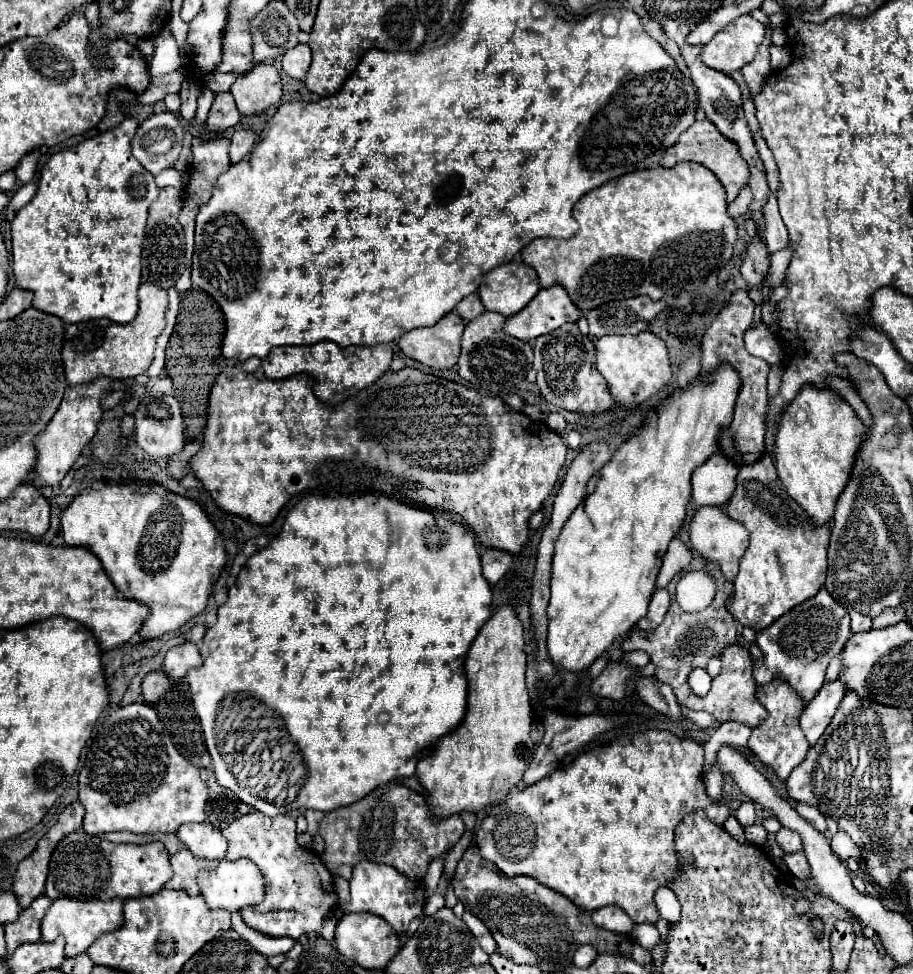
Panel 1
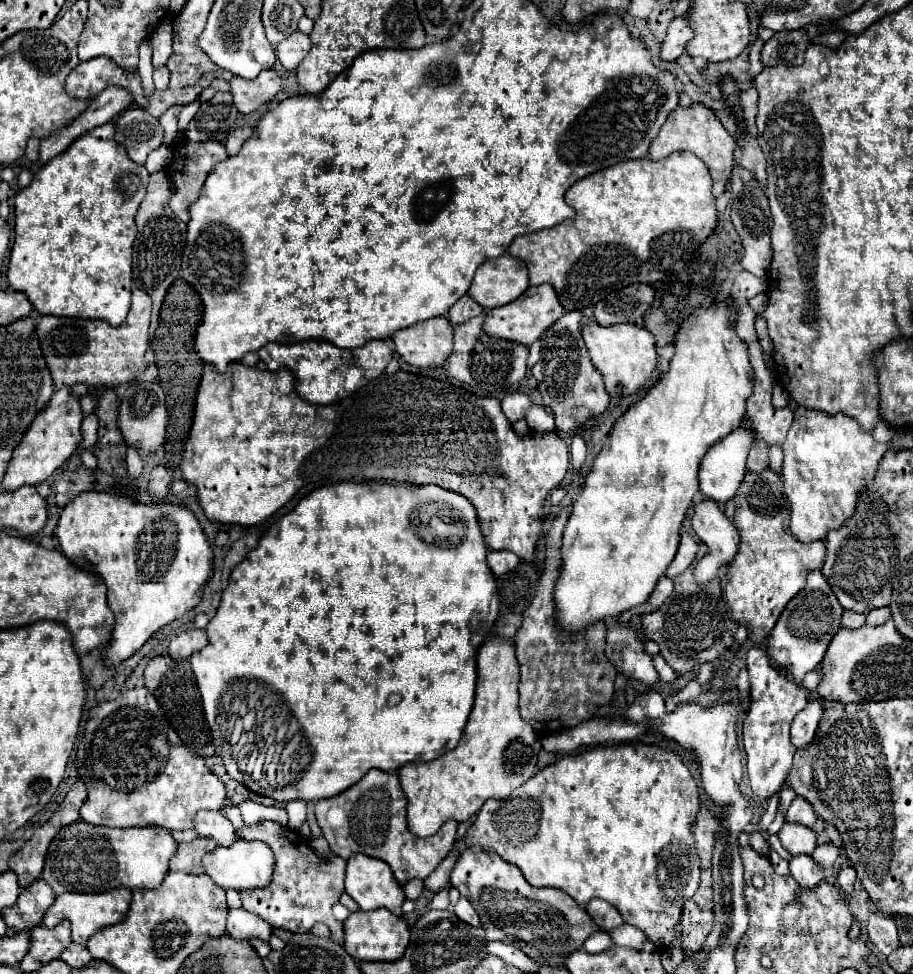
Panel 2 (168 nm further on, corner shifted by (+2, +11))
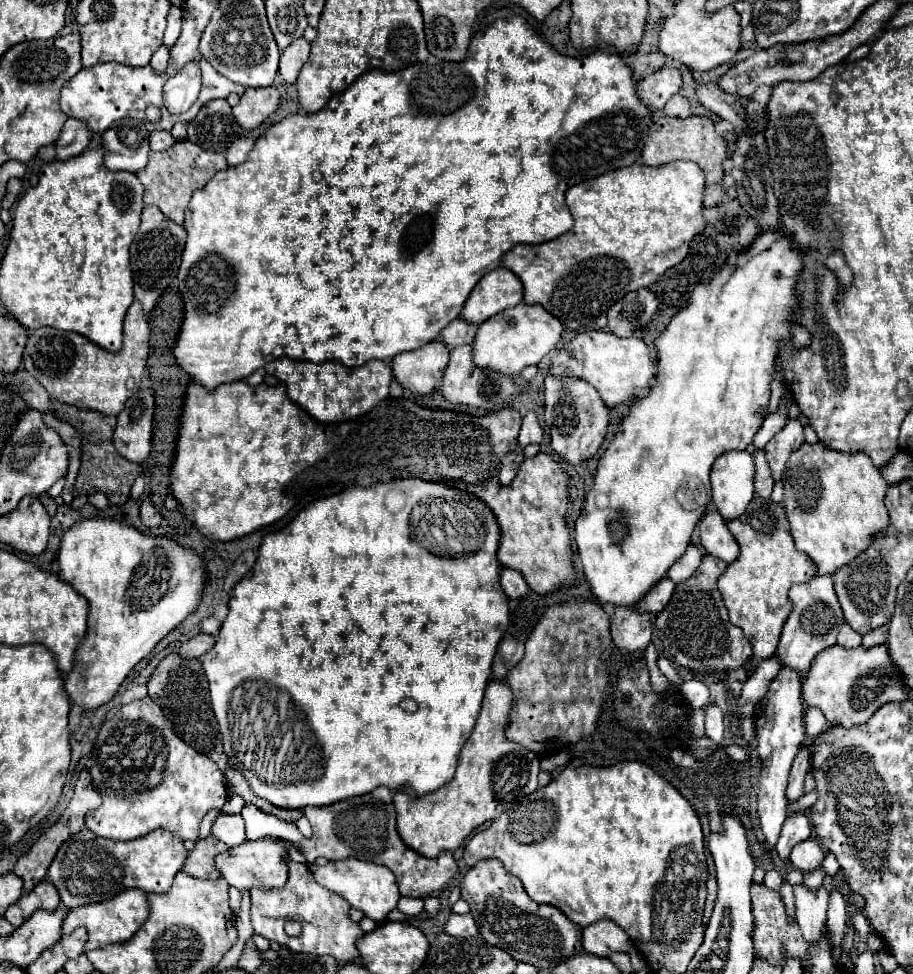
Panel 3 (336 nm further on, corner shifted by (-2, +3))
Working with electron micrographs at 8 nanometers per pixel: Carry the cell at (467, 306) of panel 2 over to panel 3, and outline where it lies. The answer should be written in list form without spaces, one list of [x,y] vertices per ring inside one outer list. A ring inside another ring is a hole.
[[[458,319],[458,321],[452,321],[444,331],[442,331],[442,341],[446,347],[454,349],[458,345],[468,345],[474,341],[474,335],[476,335],[476,325],[470,325],[466,323],[464,319]]]

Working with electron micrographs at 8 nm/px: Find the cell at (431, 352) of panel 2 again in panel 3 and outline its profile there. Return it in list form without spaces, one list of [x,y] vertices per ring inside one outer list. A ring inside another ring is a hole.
[[[432,341],[422,349],[400,353],[390,361],[394,379],[402,389],[428,395],[436,389],[448,365],[450,349],[440,341]]]

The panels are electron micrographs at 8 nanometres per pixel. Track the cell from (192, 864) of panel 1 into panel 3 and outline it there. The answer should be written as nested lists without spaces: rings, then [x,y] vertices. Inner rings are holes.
[[[206,837],[206,839],[196,841],[196,849],[188,853],[184,871],[200,879],[218,879],[220,871],[214,865],[214,857],[226,849],[228,847],[220,843],[216,837]]]

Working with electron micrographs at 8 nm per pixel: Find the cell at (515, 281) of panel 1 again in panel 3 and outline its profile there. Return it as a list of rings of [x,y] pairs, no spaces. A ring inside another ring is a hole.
[[[498,267],[486,273],[476,289],[472,289],[468,301],[462,309],[462,319],[474,325],[480,325],[488,317],[522,303],[524,287],[516,275],[512,275],[506,267]]]

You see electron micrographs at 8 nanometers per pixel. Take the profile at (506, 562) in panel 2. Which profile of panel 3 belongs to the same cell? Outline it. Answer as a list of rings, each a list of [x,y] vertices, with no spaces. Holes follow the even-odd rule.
[[[502,569],[500,585],[502,585],[504,593],[510,599],[520,599],[520,597],[524,597],[528,593],[528,585],[526,585],[524,577],[518,571],[514,571],[514,569]]]

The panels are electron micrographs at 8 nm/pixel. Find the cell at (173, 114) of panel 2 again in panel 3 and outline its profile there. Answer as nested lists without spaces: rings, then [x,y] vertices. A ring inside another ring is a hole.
[[[152,131],[150,133],[150,149],[152,151],[164,151],[170,145],[174,145],[174,139],[170,131]]]

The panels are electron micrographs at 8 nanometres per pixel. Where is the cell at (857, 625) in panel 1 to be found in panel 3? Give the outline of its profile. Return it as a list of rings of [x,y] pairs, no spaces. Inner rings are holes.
[[[844,623],[842,627],[840,627],[840,633],[838,633],[838,643],[842,645],[842,647],[858,647],[860,645],[860,641],[862,641],[862,635],[860,633],[856,633],[848,623]]]

